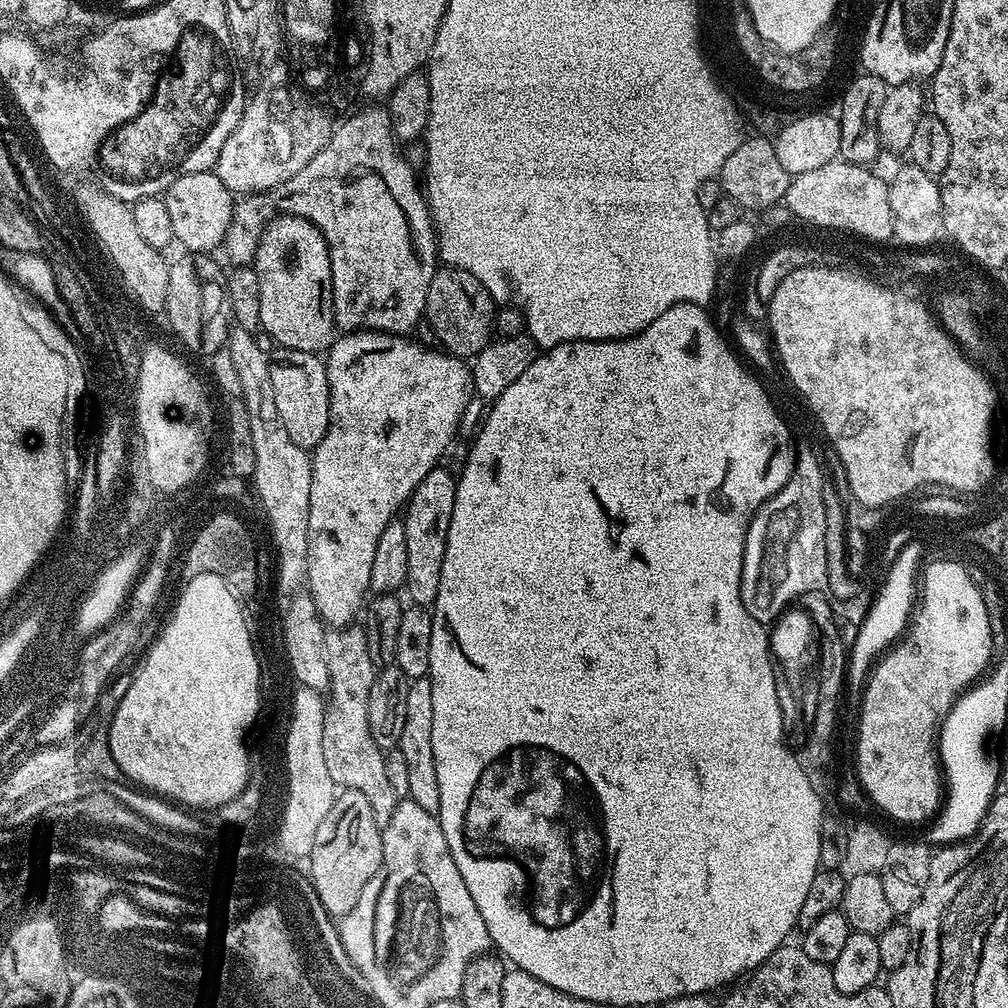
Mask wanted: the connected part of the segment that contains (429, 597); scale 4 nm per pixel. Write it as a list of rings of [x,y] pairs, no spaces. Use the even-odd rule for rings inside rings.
[[[437,466],[430,470],[430,474],[426,474],[426,478],[422,478],[422,482],[418,482],[418,486],[414,490],[414,494],[408,499],[406,511],[402,516],[402,523],[406,530],[406,593],[413,605],[416,606],[432,606],[435,605],[438,598],[438,582],[442,582],[442,558],[446,554],[446,538],[450,530],[450,518],[454,510],[454,498],[456,497],[457,477],[451,476],[444,469],[444,466]]]

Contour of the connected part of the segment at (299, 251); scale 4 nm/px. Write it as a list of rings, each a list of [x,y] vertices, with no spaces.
[[[276,214],[276,217],[274,217],[269,224],[267,221],[267,223],[263,225],[260,241],[256,246],[254,269],[257,274],[258,294],[260,295],[260,328],[268,332],[281,349],[293,348],[299,352],[323,353],[334,339],[334,321],[332,319],[332,267],[330,266],[328,243],[324,235],[320,232],[320,228],[316,224],[311,224],[310,221],[301,216]]]

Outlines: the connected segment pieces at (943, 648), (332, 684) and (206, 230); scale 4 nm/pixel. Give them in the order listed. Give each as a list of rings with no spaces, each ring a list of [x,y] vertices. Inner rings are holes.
[[[959,559],[939,560],[936,568],[924,568],[922,586],[923,582],[924,597],[919,597],[914,623],[907,629],[903,639],[895,645],[894,650],[889,651],[875,665],[863,689],[864,709],[860,712],[860,741],[856,744],[854,768],[864,792],[867,793],[867,799],[896,820],[924,820],[927,816],[932,818],[937,815],[942,804],[938,725],[965,689],[975,685],[985,675],[994,643],[990,618],[987,616],[986,602],[980,593],[979,583]]]
[[[336,626],[325,631],[326,670],[328,671],[328,687],[326,689],[327,707],[324,709],[324,725],[322,726],[322,758],[326,758],[326,770],[330,770],[330,778],[344,790],[358,790],[374,806],[376,819],[386,822],[390,814],[394,814],[398,798],[386,779],[384,769],[384,752],[374,742],[370,734],[370,722],[366,722],[366,702],[370,699],[370,686],[378,671],[374,663],[374,652],[370,640],[364,637],[364,632],[357,626]]]
[[[215,171],[195,172],[178,178],[163,193],[166,210],[170,210],[170,226],[175,243],[189,248],[192,254],[208,254],[211,248],[223,245],[234,219],[234,193],[216,176]]]

